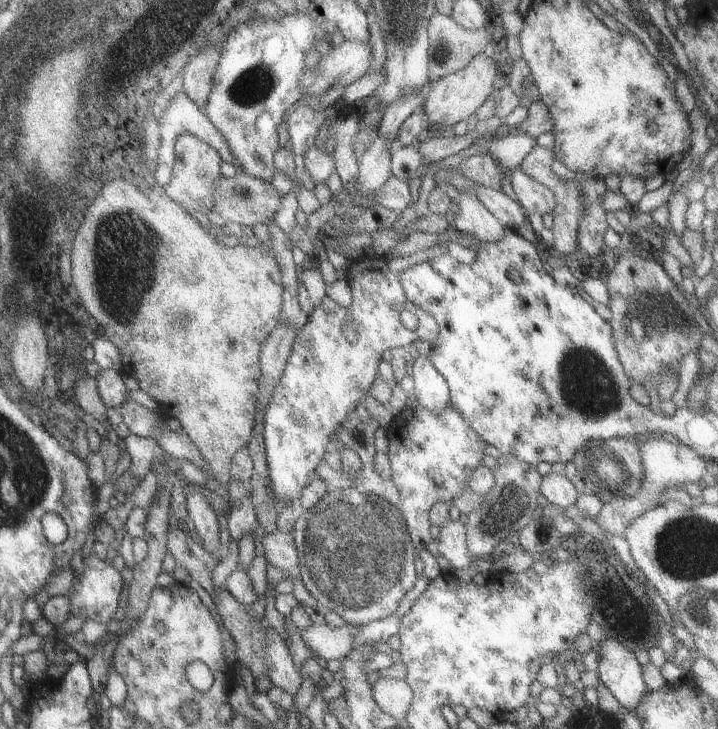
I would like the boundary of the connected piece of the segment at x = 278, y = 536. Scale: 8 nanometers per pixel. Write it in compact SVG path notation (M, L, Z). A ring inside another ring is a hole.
M278 530L264 532L260 541L263 545L264 557L271 566L280 568L282 572L295 570L298 556L291 533L282 533Z

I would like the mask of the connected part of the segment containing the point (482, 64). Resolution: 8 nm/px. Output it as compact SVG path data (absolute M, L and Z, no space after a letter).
M484 52L471 57L467 64L454 73L445 75L432 82L425 88L426 97L422 104L423 112L428 120L428 131L431 127L448 125L452 127L460 120L466 120L470 114L487 98L491 92L495 75L499 72L494 62Z

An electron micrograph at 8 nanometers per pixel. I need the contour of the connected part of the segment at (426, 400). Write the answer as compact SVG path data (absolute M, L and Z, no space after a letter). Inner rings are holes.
M424 355L412 360L413 389L409 396L417 406L431 414L440 413L448 404L448 386Z

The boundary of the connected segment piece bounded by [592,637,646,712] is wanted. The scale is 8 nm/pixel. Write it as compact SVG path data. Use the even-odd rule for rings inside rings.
M605 637L592 644L597 646L599 657L596 668L598 682L609 690L621 708L636 712L646 688L635 656L614 638Z

